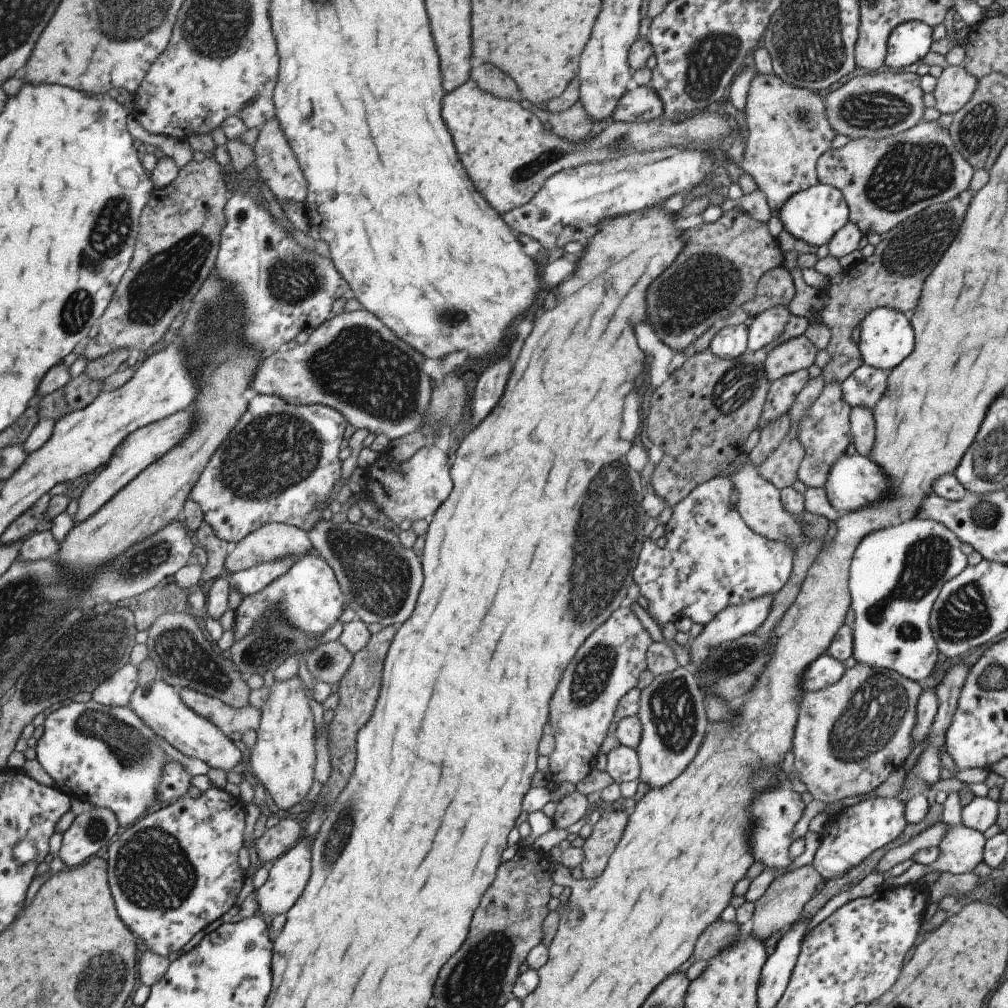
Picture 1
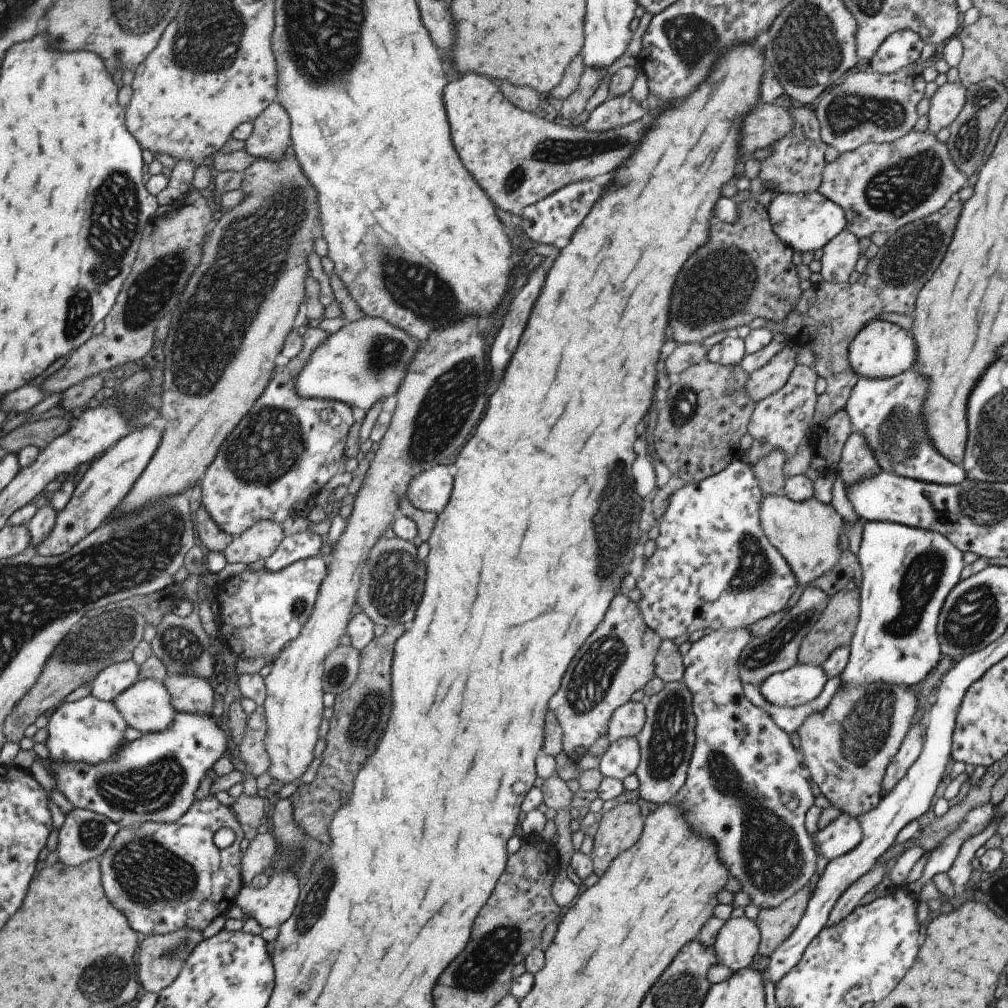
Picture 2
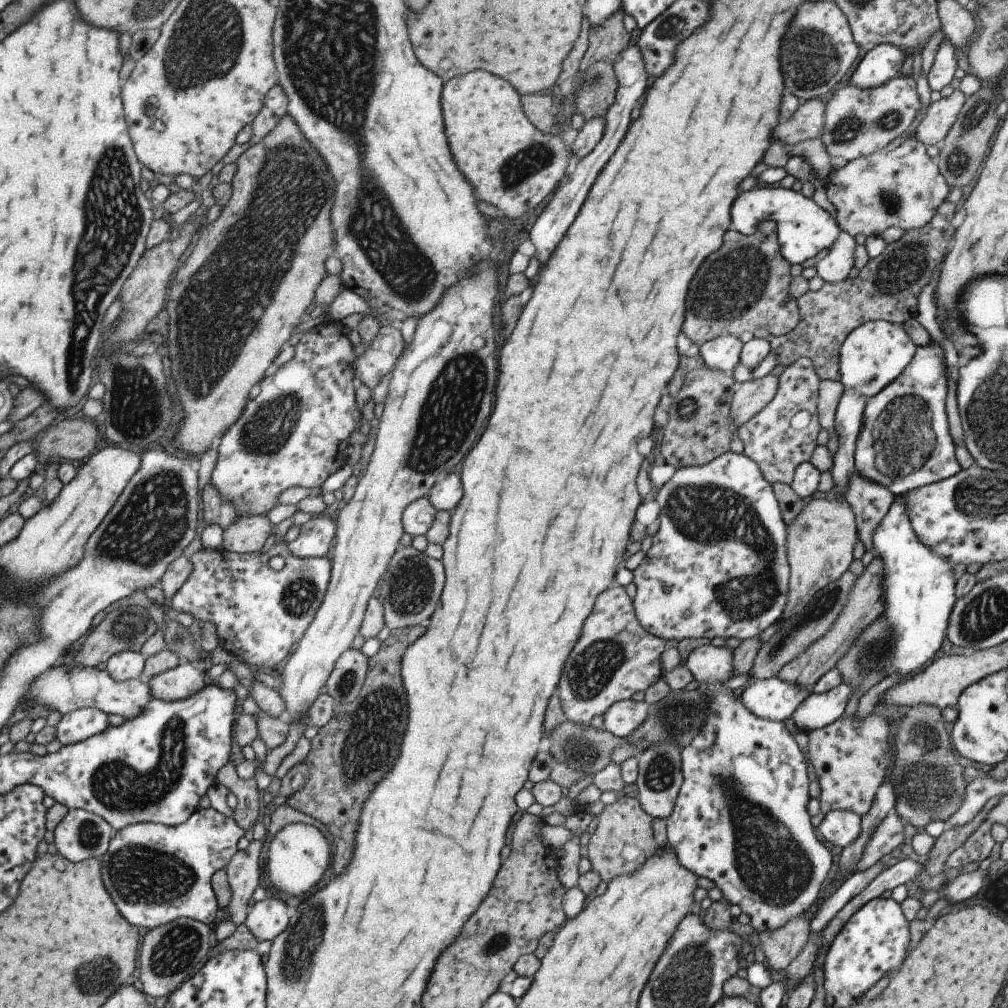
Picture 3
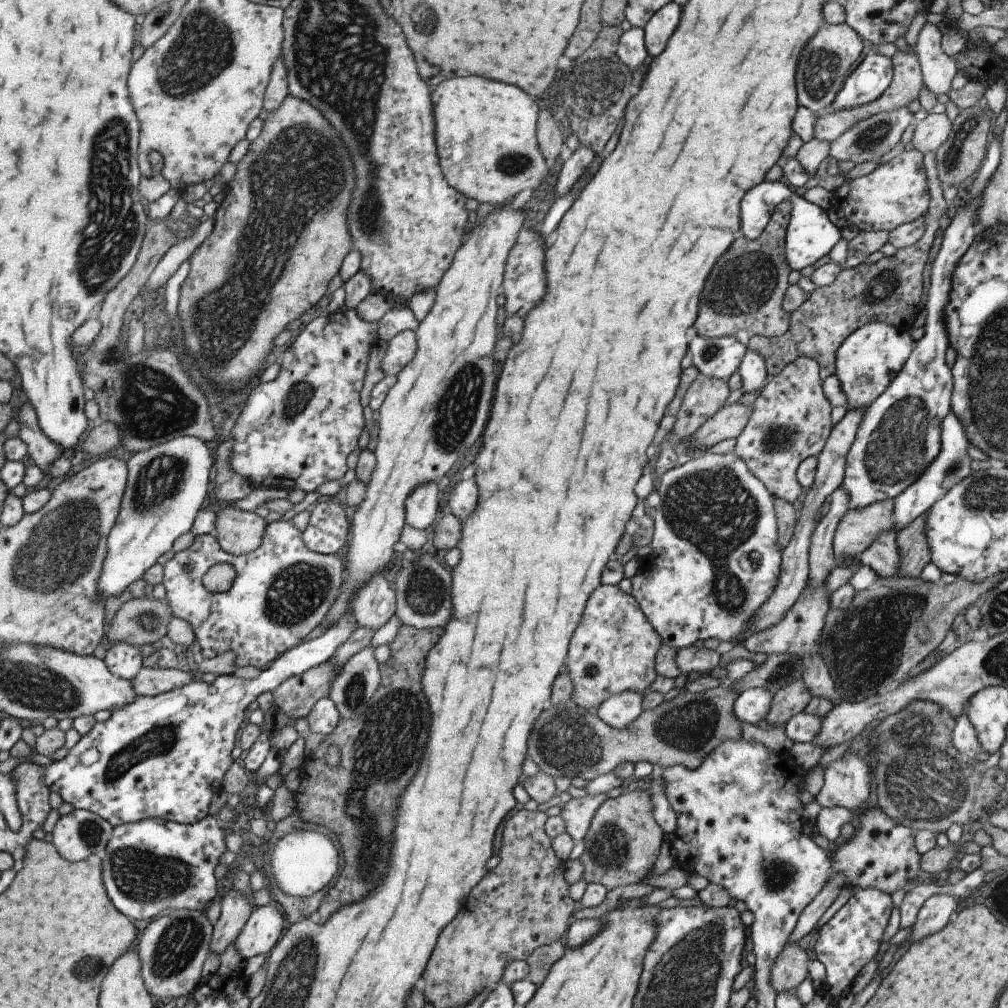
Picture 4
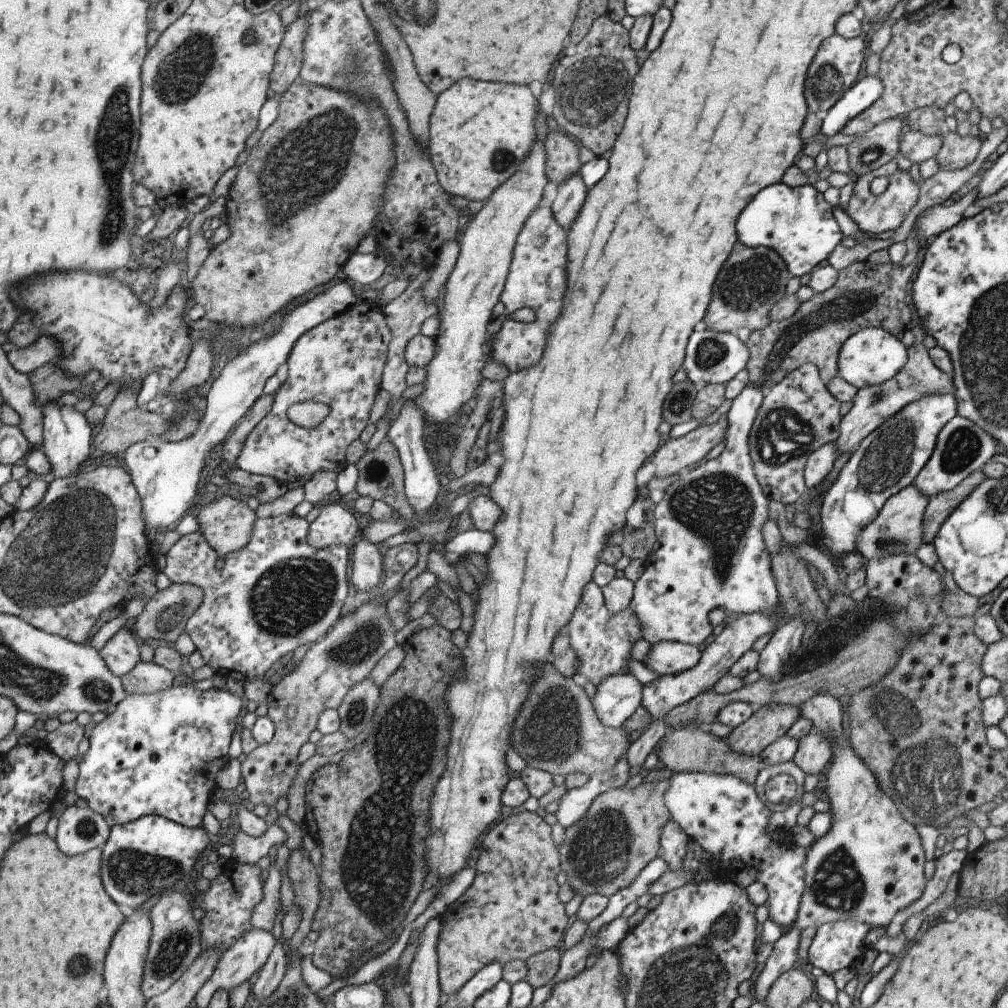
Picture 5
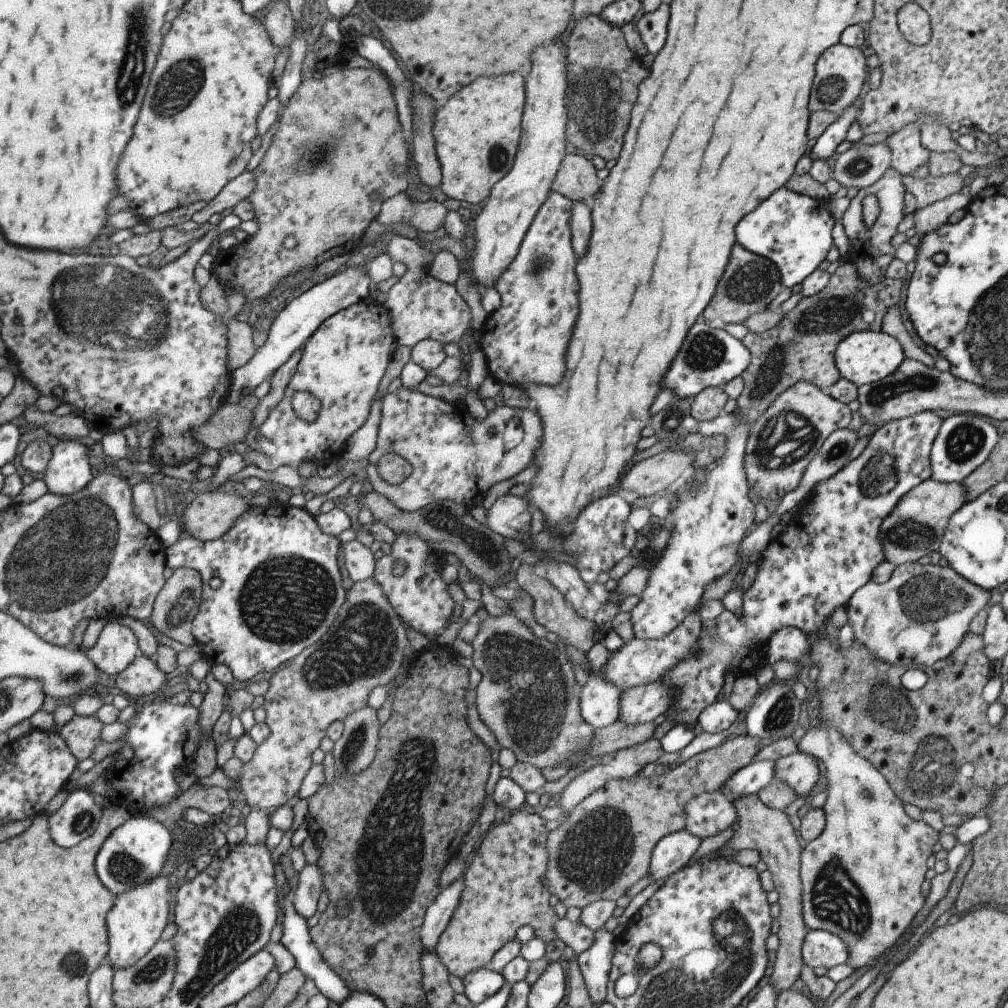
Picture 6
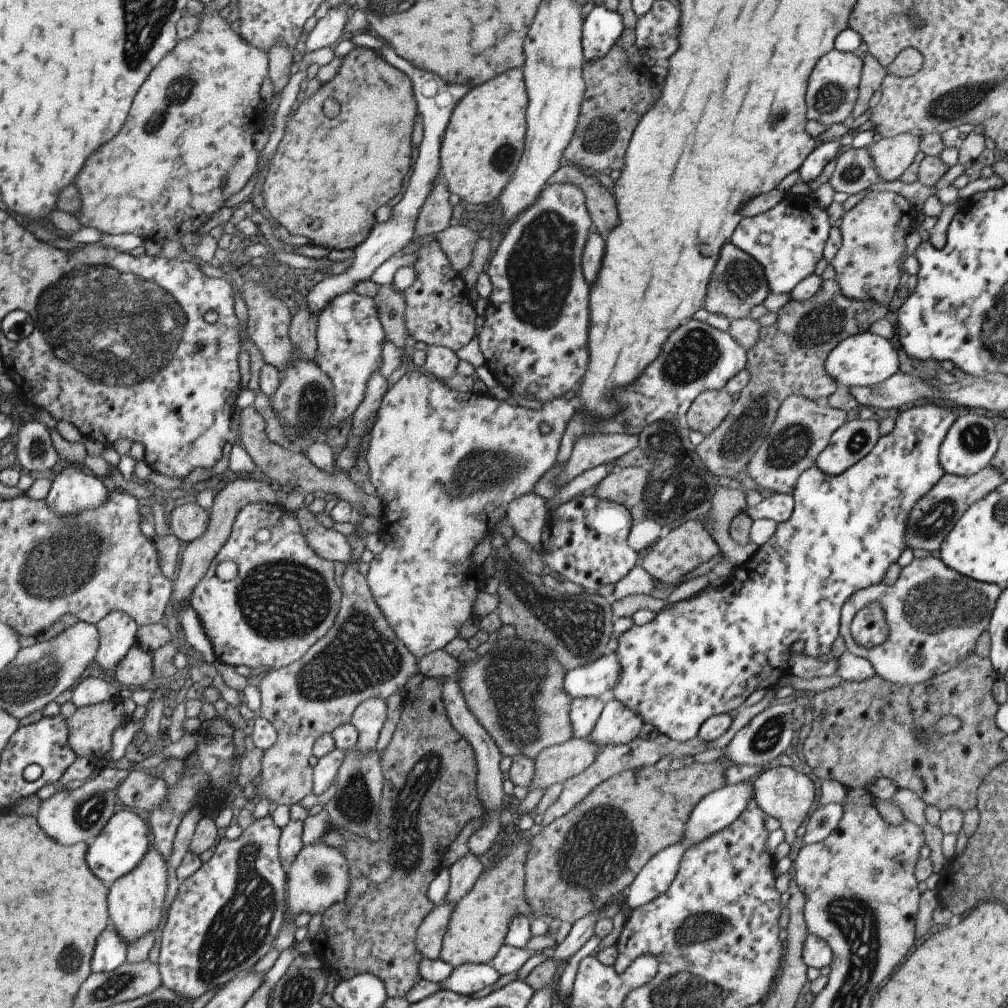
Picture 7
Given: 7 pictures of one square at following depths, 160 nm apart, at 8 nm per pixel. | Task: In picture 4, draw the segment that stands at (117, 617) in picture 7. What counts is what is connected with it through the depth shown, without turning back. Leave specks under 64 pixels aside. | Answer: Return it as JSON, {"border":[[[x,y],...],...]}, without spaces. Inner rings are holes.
{"border":[[[126,643],[108,645],[104,663],[113,675],[123,679],[133,679],[142,668],[142,657],[137,647]]]}

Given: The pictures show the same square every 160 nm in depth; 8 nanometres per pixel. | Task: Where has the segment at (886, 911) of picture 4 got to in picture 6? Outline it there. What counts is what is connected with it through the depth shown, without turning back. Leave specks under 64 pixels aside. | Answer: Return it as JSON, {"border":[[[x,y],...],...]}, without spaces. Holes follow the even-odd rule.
{"border":[[[820,929],[810,930],[805,934],[801,956],[804,964],[826,969],[844,964],[849,958],[845,942]]]}

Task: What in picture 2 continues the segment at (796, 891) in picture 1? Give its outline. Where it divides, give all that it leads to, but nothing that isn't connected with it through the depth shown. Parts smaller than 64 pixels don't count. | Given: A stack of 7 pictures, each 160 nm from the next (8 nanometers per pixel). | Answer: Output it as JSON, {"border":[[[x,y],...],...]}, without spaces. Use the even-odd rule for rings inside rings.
{"border":[[[806,885],[775,909],[759,910],[754,923],[760,934],[758,953],[761,956],[769,957],[794,932],[804,915],[811,888],[812,885]]]}

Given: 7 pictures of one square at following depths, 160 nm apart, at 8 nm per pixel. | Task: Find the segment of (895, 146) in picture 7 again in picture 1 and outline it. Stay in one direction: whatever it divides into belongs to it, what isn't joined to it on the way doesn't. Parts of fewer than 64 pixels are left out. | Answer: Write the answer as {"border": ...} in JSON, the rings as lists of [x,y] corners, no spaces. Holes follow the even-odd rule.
{"border":[[[948,65],[936,78],[932,92],[934,108],[940,114],[953,114],[973,94],[977,79],[966,73],[961,65]]]}

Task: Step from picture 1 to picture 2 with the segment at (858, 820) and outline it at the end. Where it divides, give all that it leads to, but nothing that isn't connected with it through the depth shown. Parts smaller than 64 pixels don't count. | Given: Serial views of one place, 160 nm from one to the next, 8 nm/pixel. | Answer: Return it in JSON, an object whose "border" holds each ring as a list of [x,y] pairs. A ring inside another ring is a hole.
{"border":[[[840,813],[816,832],[817,854],[831,860],[845,854],[860,843],[862,832],[855,817]]]}

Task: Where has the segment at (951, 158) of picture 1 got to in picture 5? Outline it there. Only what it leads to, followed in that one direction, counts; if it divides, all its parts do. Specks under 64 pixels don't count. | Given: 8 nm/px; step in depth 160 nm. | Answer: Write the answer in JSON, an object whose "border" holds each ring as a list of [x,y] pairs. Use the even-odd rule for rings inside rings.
{"border":[[[895,159],[889,160],[864,176],[854,178],[854,183],[853,192],[849,196],[844,211],[861,232],[871,235],[896,230],[911,208],[915,206],[917,196],[919,196],[920,182],[914,182],[907,171],[899,171]],[[882,176],[888,179],[887,188],[881,194],[873,196],[870,192],[871,181]]]}

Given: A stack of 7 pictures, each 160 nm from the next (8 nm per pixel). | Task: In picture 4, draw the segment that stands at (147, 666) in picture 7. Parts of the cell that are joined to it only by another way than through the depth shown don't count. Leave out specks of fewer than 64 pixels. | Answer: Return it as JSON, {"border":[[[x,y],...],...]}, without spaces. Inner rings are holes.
{"border":[[[142,667],[137,676],[130,680],[137,695],[149,697],[181,688],[191,681],[189,669],[181,671],[156,667]]]}

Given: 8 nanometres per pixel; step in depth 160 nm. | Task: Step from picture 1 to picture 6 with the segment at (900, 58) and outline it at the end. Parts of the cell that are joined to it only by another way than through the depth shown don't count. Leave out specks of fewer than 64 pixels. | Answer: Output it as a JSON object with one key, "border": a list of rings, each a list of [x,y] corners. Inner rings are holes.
{"border":[[[849,104],[847,108],[843,108],[841,112],[837,114],[837,120],[831,122],[825,132],[817,138],[815,146],[811,148],[808,158],[815,160],[827,160],[827,158],[834,158],[835,148],[845,141],[845,134],[850,128],[850,124],[855,122],[858,115],[857,108],[852,104]]]}

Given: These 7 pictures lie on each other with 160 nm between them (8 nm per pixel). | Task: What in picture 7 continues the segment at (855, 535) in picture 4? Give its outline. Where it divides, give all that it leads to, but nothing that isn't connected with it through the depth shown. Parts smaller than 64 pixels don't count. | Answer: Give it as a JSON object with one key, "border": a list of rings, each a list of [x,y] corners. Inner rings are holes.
{"border":[[[985,466],[980,472],[971,476],[953,476],[953,474],[944,473],[931,488],[925,492],[911,508],[907,522],[905,522],[905,546],[911,550],[921,549],[929,551],[939,550],[939,546],[944,542],[947,534],[959,520],[961,514],[981,500],[985,494],[989,494],[1003,484],[1003,476],[997,468]]]}

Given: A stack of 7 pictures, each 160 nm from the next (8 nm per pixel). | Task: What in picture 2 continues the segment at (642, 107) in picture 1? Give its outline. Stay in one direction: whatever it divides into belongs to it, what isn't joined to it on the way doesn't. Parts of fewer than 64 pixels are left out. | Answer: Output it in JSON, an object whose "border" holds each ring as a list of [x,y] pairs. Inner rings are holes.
{"border":[[[619,95],[606,98],[589,113],[581,126],[585,130],[600,133],[639,120],[643,114],[643,110],[639,108],[639,102],[633,100],[631,95]]]}

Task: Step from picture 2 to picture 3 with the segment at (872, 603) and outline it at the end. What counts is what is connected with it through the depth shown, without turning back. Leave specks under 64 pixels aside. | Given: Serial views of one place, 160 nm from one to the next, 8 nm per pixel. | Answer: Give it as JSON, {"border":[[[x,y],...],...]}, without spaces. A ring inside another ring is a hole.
{"border":[[[894,502],[887,510],[887,513],[881,522],[877,524],[877,528],[871,534],[871,546],[873,546],[873,554],[877,558],[881,558],[881,566],[883,566],[883,596],[881,596],[881,614],[887,624],[891,626],[891,634],[889,634],[889,666],[885,670],[885,678],[891,674],[897,674],[899,680],[903,675],[912,674],[921,670],[931,657],[939,650],[943,642],[945,628],[947,628],[947,618],[951,614],[953,602],[955,602],[955,580],[953,578],[953,564],[947,558],[941,558],[937,554],[933,554],[933,550],[927,550],[919,538],[915,536],[910,528],[909,520],[905,516],[901,503]],[[839,682],[837,688],[831,688],[824,694],[811,693],[793,710],[790,719],[803,732],[813,728],[823,728],[835,718],[839,718],[845,709],[853,688],[845,682]]]}

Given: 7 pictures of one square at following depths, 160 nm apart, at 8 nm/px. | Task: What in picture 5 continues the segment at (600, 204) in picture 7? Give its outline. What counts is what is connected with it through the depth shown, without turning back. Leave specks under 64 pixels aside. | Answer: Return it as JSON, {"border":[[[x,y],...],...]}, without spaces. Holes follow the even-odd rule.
{"border":[[[547,128],[543,140],[545,150],[545,176],[550,185],[556,186],[569,176],[579,173],[579,156],[577,146],[557,128]]]}

